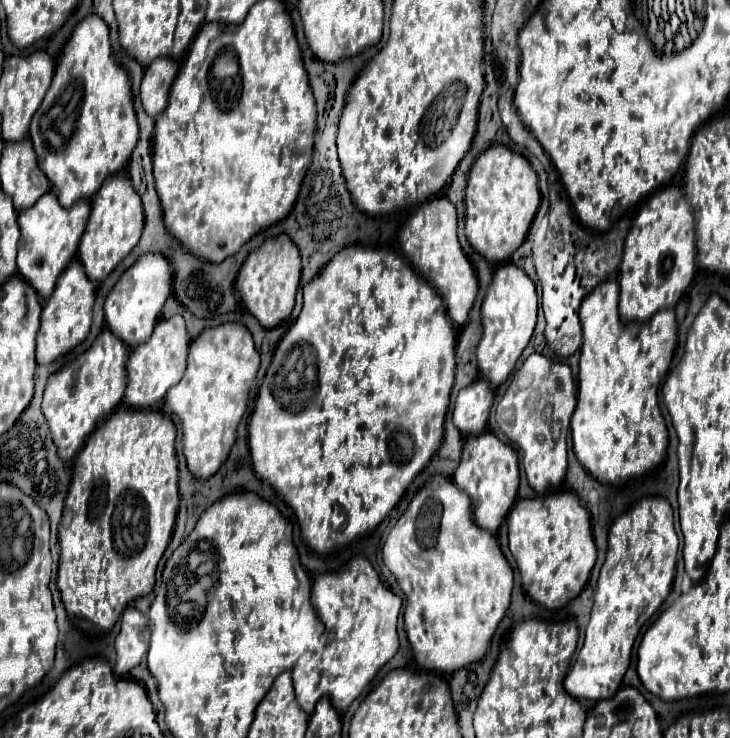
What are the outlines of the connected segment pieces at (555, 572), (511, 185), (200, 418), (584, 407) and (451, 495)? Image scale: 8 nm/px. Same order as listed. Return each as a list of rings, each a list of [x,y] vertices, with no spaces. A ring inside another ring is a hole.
[[[568,490],[518,500],[508,514],[510,552],[518,564],[522,586],[532,602],[544,608],[562,608],[586,586],[596,564],[590,516],[578,496]]]
[[[492,146],[474,162],[466,186],[466,238],[490,264],[510,260],[514,250],[524,242],[532,218],[540,204],[538,176],[530,162],[506,146]]]
[[[242,324],[206,328],[188,352],[188,368],[182,380],[166,394],[166,406],[182,422],[182,450],[188,470],[198,480],[214,476],[236,442],[236,428],[248,408],[250,386],[260,366],[252,334]]]
[[[608,280],[590,292],[582,302],[580,322],[584,330],[584,342],[580,348],[578,404],[572,416],[572,440],[576,458],[600,484],[612,486],[624,486],[628,480],[656,470],[656,466],[666,460],[668,430],[658,406],[658,388],[668,374],[678,342],[676,314],[672,308],[660,310],[646,324],[622,324],[618,316],[618,294],[618,284]]]
[[[434,474],[414,496],[406,512],[390,530],[382,548],[382,558],[406,594],[404,628],[419,668],[454,674],[468,664],[482,662],[510,604],[510,592],[514,586],[512,568],[504,558],[498,540],[488,530],[476,526],[472,518],[470,498],[466,498],[466,494],[458,490],[458,486],[454,486],[448,476]],[[412,558],[424,560],[426,568],[420,568]]]

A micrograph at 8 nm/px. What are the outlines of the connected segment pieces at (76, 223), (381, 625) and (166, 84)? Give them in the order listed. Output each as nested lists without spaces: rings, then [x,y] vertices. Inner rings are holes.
[[[46,192],[30,210],[22,210],[18,216],[18,226],[22,232],[22,240],[18,242],[18,274],[34,286],[40,300],[44,302],[60,276],[60,272],[76,258],[78,242],[86,228],[90,216],[88,202],[76,202],[72,208],[62,208],[54,192]]]
[[[356,556],[338,574],[318,574],[314,578],[312,606],[324,624],[326,648],[320,656],[310,656],[294,666],[296,698],[306,714],[314,712],[322,696],[332,700],[338,714],[344,714],[376,672],[398,652],[396,624],[402,600],[382,584],[378,572],[364,556]]]
[[[156,58],[144,74],[140,98],[148,116],[156,118],[166,108],[170,86],[178,74],[178,64],[170,58]]]

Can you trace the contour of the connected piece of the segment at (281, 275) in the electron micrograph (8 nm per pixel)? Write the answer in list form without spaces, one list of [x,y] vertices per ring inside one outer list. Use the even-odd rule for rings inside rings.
[[[278,236],[278,238],[268,238],[258,250],[254,250],[246,258],[236,278],[236,290],[246,310],[264,328],[276,328],[294,310],[294,296],[298,290],[298,282],[300,282],[298,248],[294,246],[294,242],[290,242],[290,238]]]

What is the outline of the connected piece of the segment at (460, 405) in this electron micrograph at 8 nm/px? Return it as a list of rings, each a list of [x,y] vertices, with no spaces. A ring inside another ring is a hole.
[[[478,378],[462,388],[454,406],[454,424],[464,436],[478,436],[486,430],[490,408],[494,400],[492,386]]]

